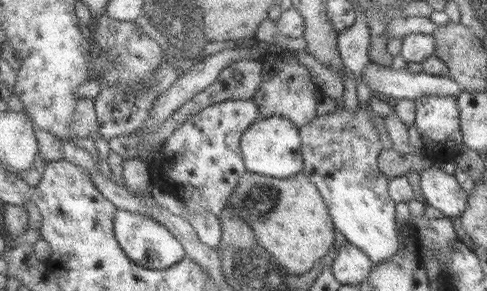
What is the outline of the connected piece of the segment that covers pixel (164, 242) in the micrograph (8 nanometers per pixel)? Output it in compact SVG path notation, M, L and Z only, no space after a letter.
M118 209L115 219L115 231L120 247L124 249L125 254L138 265L148 269L165 270L180 263L186 255L184 244L165 224L157 219L133 213L123 209Z

